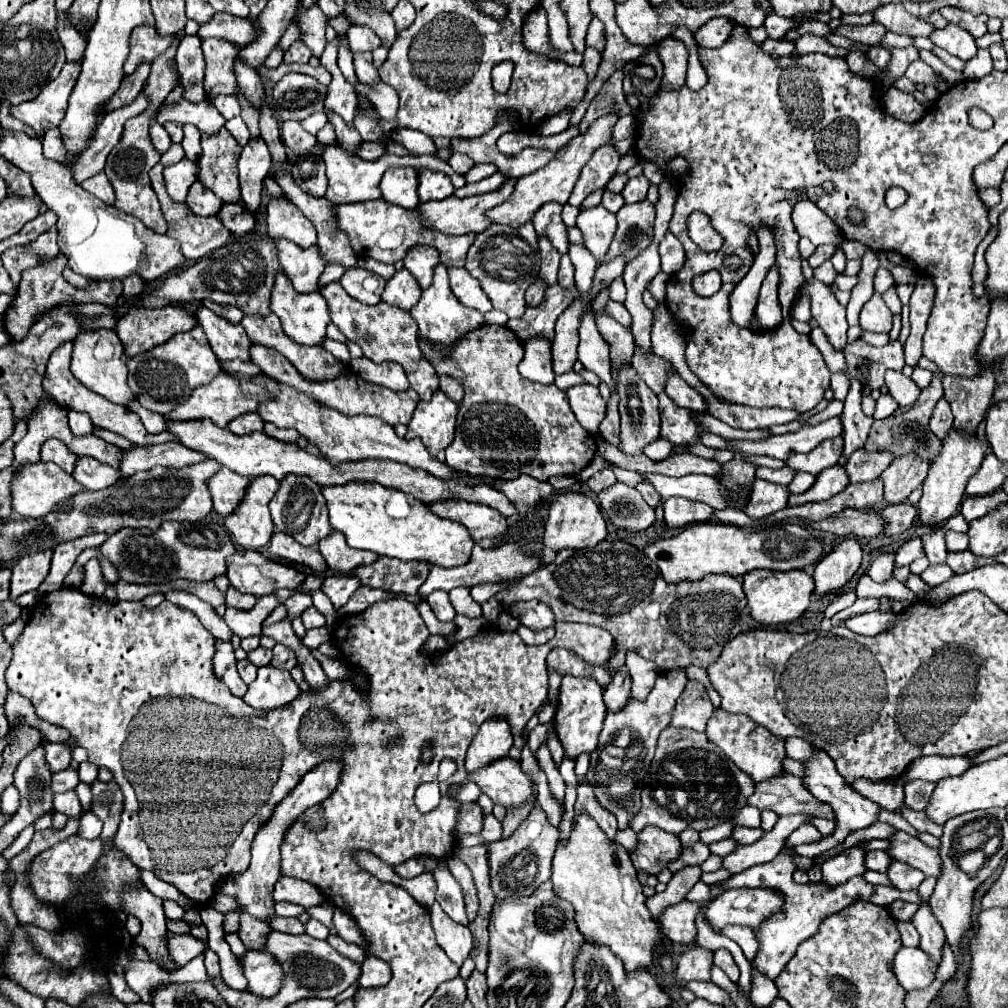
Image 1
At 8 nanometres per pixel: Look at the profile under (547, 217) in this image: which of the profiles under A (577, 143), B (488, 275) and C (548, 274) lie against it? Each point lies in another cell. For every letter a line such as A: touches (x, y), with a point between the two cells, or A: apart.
A: touches (543, 205)
B: touches (534, 228)
C: touches (551, 244)

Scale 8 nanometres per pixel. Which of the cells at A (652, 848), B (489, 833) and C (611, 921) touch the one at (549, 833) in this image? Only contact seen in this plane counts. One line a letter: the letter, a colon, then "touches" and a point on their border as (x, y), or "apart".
A: apart
B: touches (493, 841)
C: touches (552, 860)

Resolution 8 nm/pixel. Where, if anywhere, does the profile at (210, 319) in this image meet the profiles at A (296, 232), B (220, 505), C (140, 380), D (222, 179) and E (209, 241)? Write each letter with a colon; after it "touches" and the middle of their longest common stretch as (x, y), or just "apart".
A: apart
B: apart
C: touches (208, 341)
D: apart
E: apart

